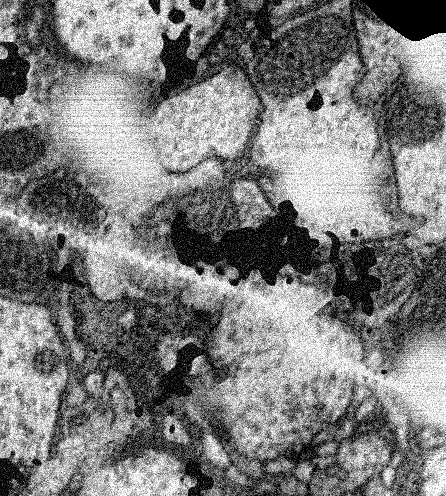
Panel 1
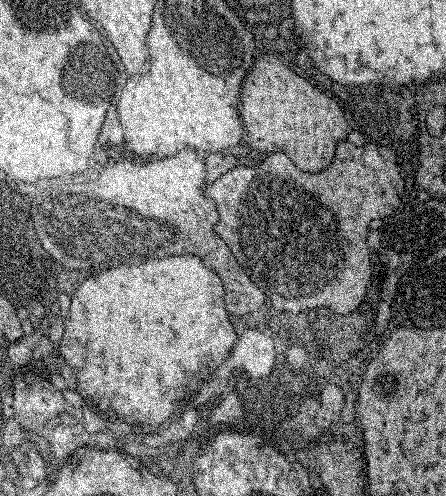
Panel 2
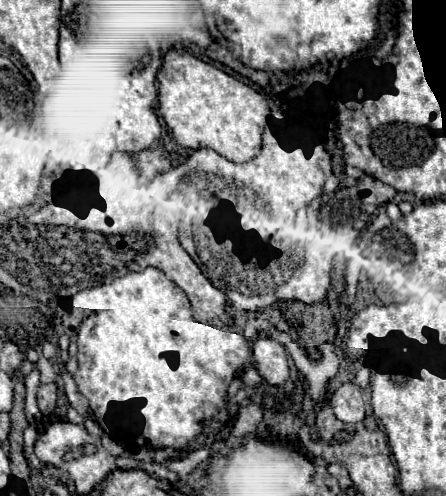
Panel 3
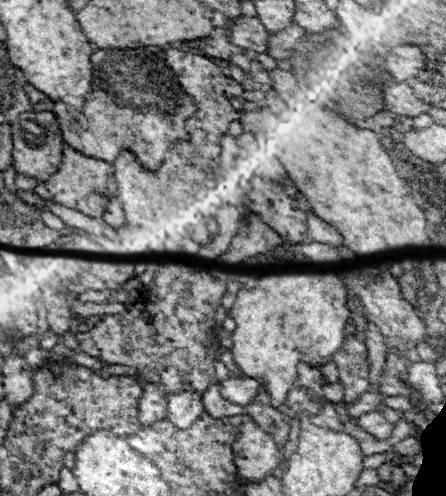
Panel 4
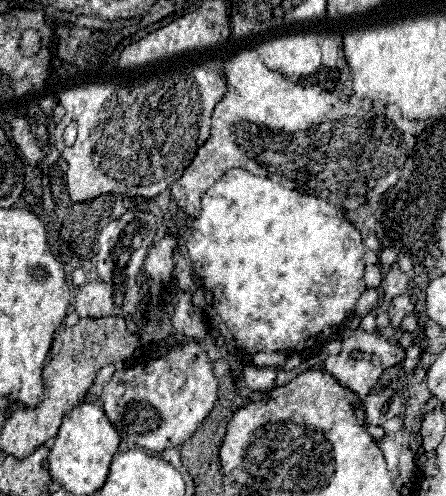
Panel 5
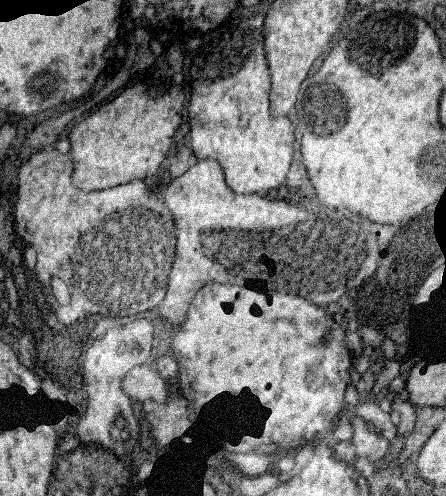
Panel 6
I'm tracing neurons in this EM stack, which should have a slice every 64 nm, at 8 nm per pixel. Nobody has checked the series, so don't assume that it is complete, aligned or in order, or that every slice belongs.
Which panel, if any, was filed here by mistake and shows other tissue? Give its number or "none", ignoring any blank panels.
4

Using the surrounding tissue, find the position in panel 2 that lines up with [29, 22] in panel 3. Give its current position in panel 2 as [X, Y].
[124, 4]

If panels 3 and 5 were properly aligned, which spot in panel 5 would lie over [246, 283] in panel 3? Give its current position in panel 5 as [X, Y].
[148, 174]

